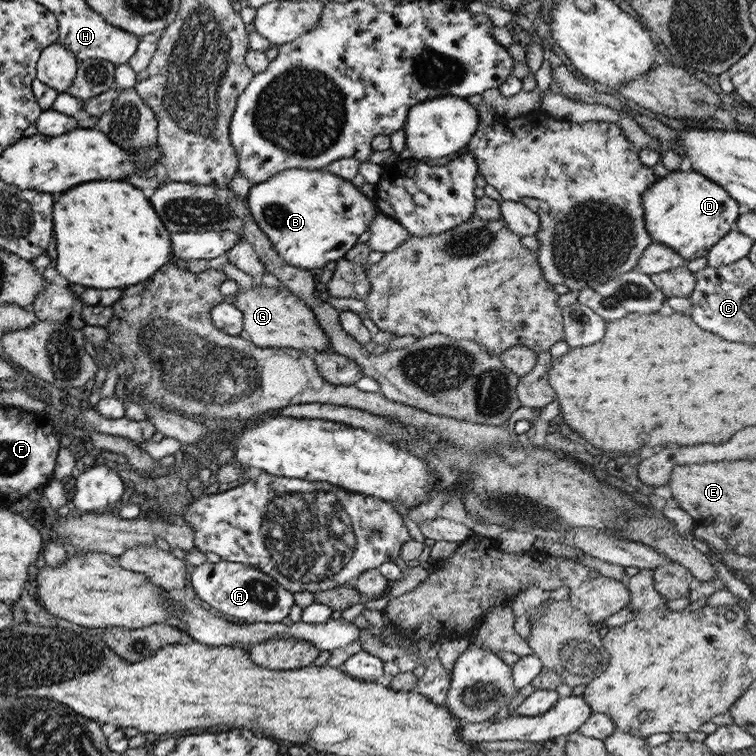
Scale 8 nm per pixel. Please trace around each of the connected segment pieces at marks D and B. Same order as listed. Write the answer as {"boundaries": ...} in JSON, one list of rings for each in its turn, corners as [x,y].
{"boundaries":[[[[688,168],[655,180],[641,195],[644,227],[653,242],[669,247],[686,261],[705,256],[712,244],[734,228],[738,202],[717,183]]],[[[288,169],[281,172],[276,172],[273,176],[270,176],[267,180],[263,182],[252,184],[250,189],[246,192],[246,203],[248,210],[250,211],[251,217],[254,220],[254,223],[259,227],[259,230],[265,234],[269,239],[273,250],[291,266],[297,268],[323,268],[324,264],[327,262],[338,261],[342,256],[348,252],[348,250],[356,243],[355,240],[368,230],[370,222],[373,220],[373,217],[378,214],[378,210],[375,208],[374,202],[372,199],[365,197],[360,191],[359,188],[355,187],[350,181],[345,180],[344,178],[339,178],[330,172],[324,170],[303,170],[303,169]]]]}

